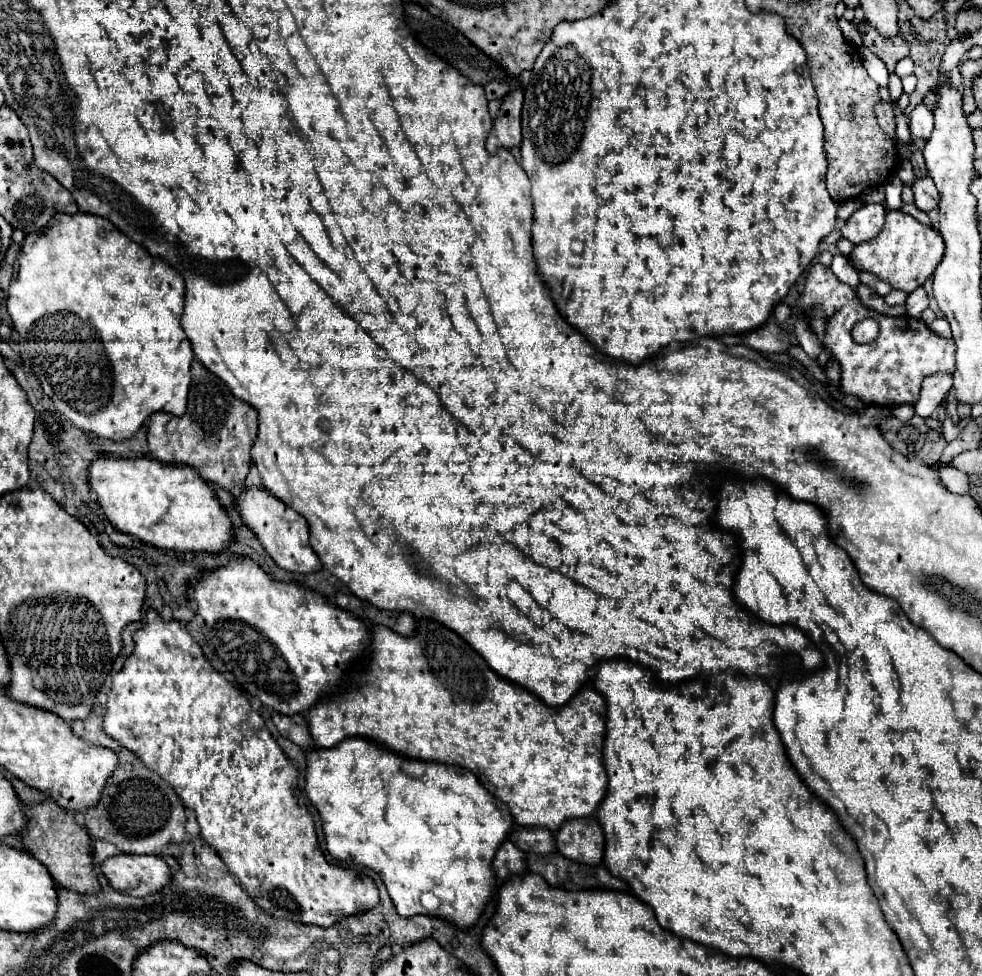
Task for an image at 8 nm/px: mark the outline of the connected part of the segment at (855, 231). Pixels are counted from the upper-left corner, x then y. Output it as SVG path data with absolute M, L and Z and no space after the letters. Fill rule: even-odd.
M863 204L841 228L843 238L851 244L861 244L877 236L885 222L885 208L881 204Z

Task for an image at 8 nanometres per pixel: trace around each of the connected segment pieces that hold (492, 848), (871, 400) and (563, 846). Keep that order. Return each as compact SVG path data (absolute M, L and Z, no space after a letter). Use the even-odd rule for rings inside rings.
M347 738L341 744L337 744L335 748L327 748L327 750L311 750L307 754L307 774L305 774L305 792L309 796L309 800L313 802L313 806L319 810L321 820L323 820L323 830L325 830L325 840L327 840L327 850L333 858L345 862L345 864L359 864L365 868L375 870L383 884L389 890L389 896L395 904L395 912L403 918L411 918L417 914L426 914L439 916L441 920L447 920L463 930L473 928L475 922L479 920L485 904L491 900L493 890L497 886L495 882L495 872L493 872L493 858L495 852L499 850L499 846L507 840L507 836L513 830L513 816L511 810L499 802L495 796L489 794L487 788L483 788L483 784L471 776L469 770L465 768L457 768L457 766L447 766L447 764L439 764L439 762L423 762L423 760L409 760L403 756L397 756L395 752L383 750L381 746L365 740L365 738Z
M811 266L805 280L805 292L799 298L799 308L817 338L841 364L839 390L843 394L859 396L865 404L889 408L899 404L915 404L919 400L919 390L925 376L955 370L955 342L951 338L933 336L923 320L909 316L899 316L897 320L865 308L857 300L853 288L839 282L829 266ZM865 318L879 322L879 336L869 344L855 344L851 338L851 328L855 322Z
M597 818L567 820L555 834L557 850L579 864L601 864L605 854L605 834Z

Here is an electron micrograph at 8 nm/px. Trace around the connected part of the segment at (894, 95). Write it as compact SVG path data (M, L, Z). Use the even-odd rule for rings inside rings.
M889 74L889 84L887 84L887 88L889 88L889 94L891 94L891 100L893 100L893 102L897 102L897 100L899 100L899 96L903 94L903 86L901 86L901 78L899 78L897 74Z

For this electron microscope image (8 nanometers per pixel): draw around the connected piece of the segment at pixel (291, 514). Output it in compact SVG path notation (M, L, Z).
M245 488L241 494L241 502L237 502L237 510L245 520L245 524L257 534L265 552L275 560L279 568L297 574L311 574L321 570L321 562L313 552L313 548L309 546L307 522L291 506L271 496L271 492L267 492L265 488Z

